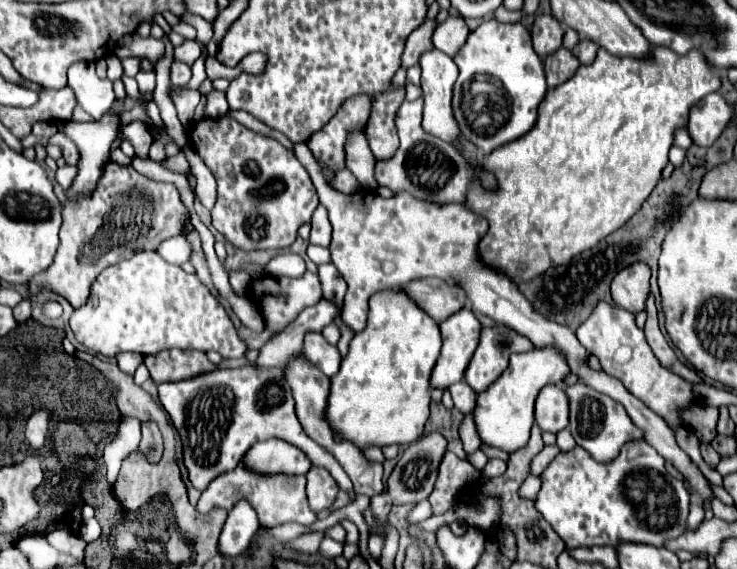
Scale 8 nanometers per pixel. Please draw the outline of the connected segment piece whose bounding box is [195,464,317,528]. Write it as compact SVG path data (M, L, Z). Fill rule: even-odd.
M239 464L233 472L221 474L217 480L209 484L209 488L201 494L197 502L199 512L211 512L213 508L231 510L239 500L247 500L259 518L261 526L279 526L285 522L299 522L303 526L311 526L317 516L309 510L305 496L305 476L253 476L243 464Z

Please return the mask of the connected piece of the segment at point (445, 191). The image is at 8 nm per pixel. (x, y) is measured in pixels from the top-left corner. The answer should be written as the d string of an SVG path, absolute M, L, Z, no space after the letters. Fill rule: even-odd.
M423 96L413 102L405 100L399 106L395 114L395 124L401 146L397 148L393 158L379 160L375 164L375 180L379 182L379 186L385 186L393 192L409 192L419 200L429 200L439 206L463 202L467 188L473 180L473 172L477 168L477 146L463 136L459 144L451 144L437 136L431 136L429 132L423 130L421 120L423 120Z

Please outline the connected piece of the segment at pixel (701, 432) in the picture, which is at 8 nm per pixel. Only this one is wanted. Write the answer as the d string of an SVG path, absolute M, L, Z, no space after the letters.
M697 404L691 410L683 412L685 418L685 426L691 428L705 444L709 444L717 432L717 420L719 420L719 408L715 406L707 406L707 404Z

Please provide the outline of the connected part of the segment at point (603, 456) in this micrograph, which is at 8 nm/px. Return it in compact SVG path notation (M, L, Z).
M577 382L573 386L567 386L567 396L571 402L571 424L569 430L575 438L575 442L585 448L597 462L609 462L621 446L629 440L641 440L641 430L633 424L627 410L621 404L615 404L609 396L595 392L593 388Z

